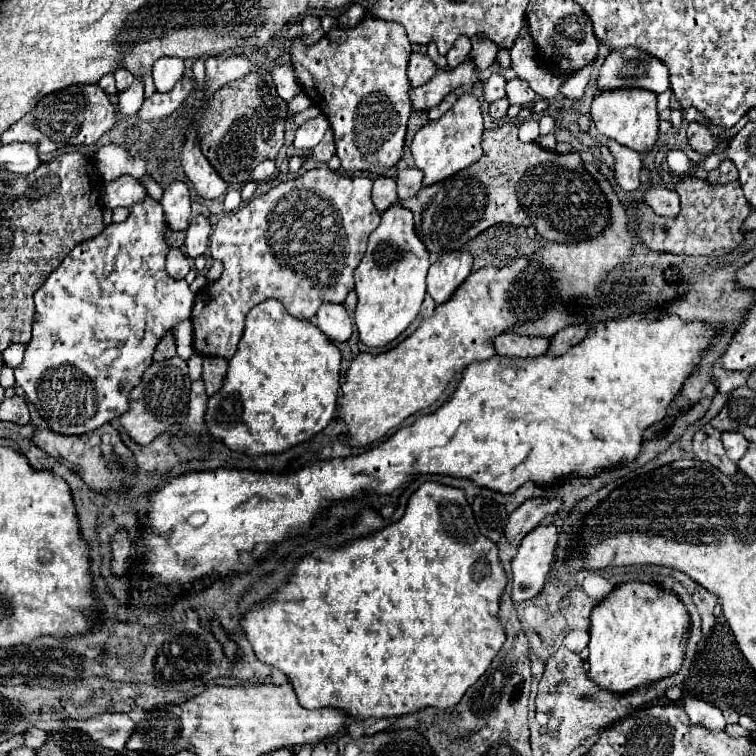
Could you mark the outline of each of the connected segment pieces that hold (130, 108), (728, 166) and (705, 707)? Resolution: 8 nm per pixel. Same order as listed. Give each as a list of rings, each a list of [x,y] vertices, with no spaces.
[[[134,77],[134,83],[124,91],[118,93],[118,105],[122,115],[134,115],[140,111],[144,101],[144,83],[140,77]]]
[[[724,159],[716,171],[710,171],[708,177],[706,177],[710,183],[730,183],[730,181],[736,181],[738,179],[738,170],[736,165],[732,163],[730,159]]]
[[[686,697],[682,701],[682,705],[694,723],[704,725],[706,729],[724,729],[726,727],[726,719],[724,719],[722,711],[718,707],[714,707],[712,703],[706,703],[696,697]]]

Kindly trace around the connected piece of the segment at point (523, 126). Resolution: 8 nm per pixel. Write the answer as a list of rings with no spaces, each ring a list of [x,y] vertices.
[[[528,119],[528,121],[522,121],[520,123],[520,141],[528,143],[528,141],[536,141],[538,139],[538,121],[534,119]]]

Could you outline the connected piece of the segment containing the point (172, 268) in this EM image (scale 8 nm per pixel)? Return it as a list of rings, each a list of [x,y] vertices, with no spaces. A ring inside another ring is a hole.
[[[170,249],[166,259],[166,271],[172,279],[184,279],[190,271],[190,263],[180,249]]]

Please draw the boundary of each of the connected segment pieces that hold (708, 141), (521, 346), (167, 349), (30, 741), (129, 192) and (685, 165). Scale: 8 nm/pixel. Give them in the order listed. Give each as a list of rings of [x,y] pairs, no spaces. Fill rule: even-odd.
[[[690,123],[686,135],[688,135],[690,147],[692,147],[696,153],[700,153],[700,155],[708,155],[708,153],[716,147],[716,139],[710,135],[710,131],[708,131],[706,125]]]
[[[504,331],[494,337],[494,349],[498,355],[508,355],[508,357],[536,357],[548,351],[548,339]]]
[[[170,331],[162,337],[162,341],[158,343],[156,351],[154,351],[154,361],[164,361],[164,359],[170,359],[176,355],[176,345],[174,345],[174,339],[170,335]]]
[[[36,727],[28,729],[24,735],[26,735],[26,745],[32,749],[40,749],[48,741],[48,733],[42,729],[36,729]]]
[[[124,175],[112,183],[104,185],[104,195],[102,195],[102,205],[106,209],[116,209],[116,207],[130,207],[136,201],[142,201],[146,197],[144,185],[130,175]]]
[[[670,150],[667,154],[669,170],[676,175],[688,172],[690,168],[690,161],[688,161],[686,154],[682,150]]]

